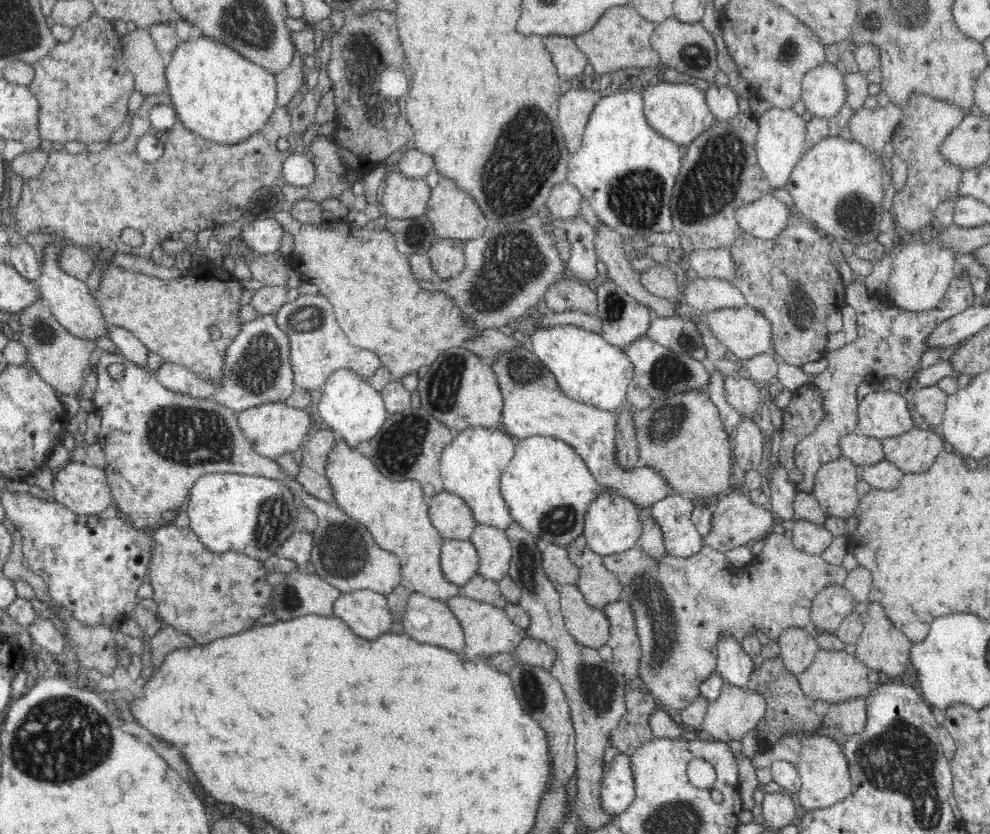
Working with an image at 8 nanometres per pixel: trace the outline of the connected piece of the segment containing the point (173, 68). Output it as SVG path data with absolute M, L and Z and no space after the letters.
M194 35L181 42L166 61L166 81L171 104L182 125L202 139L210 139L220 144L236 144L258 133L272 117L276 104L276 77L272 71L244 59L238 52L216 40Z

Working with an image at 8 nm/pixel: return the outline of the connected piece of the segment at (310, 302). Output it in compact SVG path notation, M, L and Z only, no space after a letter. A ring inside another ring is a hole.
M300 293L300 296L295 301L286 302L274 314L278 327L290 339L290 365L292 365L292 377L294 377L294 386L296 387L307 391L321 389L328 376L340 369L350 369L357 375L368 379L381 367L380 357L376 353L363 350L350 343L346 333L340 328L332 303L320 293L317 295Z

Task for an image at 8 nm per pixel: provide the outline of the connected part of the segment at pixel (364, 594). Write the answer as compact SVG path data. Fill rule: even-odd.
M368 589L342 593L333 612L352 632L368 640L387 635L393 624L387 596Z

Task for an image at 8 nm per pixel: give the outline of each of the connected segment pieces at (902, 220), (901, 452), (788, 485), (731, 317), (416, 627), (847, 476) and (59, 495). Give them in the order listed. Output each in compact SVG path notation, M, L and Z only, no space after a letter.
M922 93L912 96L902 108L901 122L890 141L894 152L907 164L907 181L901 191L895 192L892 201L897 223L908 230L911 236L921 236L932 229L938 204L949 198L956 199L959 195L959 183L964 170L944 159L940 146L968 113L969 110Z
M908 430L906 434L882 440L884 454L903 475L927 472L935 464L936 456L944 449L938 430Z
M778 465L774 468L770 489L771 501L767 507L781 523L793 521L793 504L798 484L790 481L788 472L783 466Z
M746 304L704 314L714 336L738 358L747 361L758 354L772 354L772 325L758 309Z
M414 591L407 600L407 610L400 623L403 634L410 638L462 655L464 629L444 601Z
M846 456L822 466L812 496L829 517L848 519L859 506L857 465Z
M70 460L54 476L52 500L79 515L98 515L113 504L104 469Z

